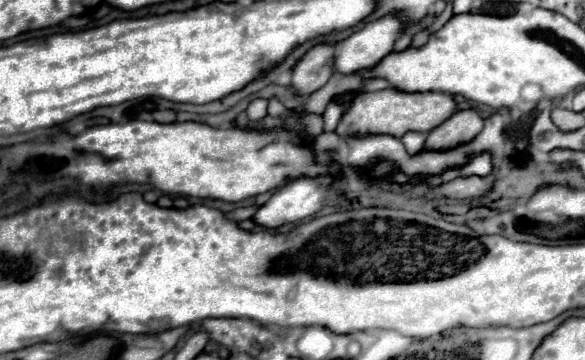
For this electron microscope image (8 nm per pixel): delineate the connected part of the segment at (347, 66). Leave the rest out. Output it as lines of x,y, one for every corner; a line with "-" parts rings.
376,20
366,24
362,30
358,30
350,38
334,46
334,70
338,74
354,74
354,72
360,72
362,68
372,68
384,56
390,54
398,36
400,36
400,28
396,28
396,20

